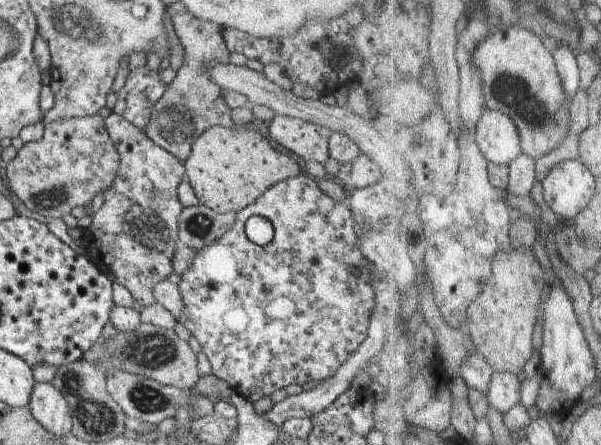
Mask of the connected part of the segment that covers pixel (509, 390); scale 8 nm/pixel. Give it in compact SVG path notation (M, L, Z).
M497 371L487 397L501 412L513 412L523 400L523 380L514 372Z

